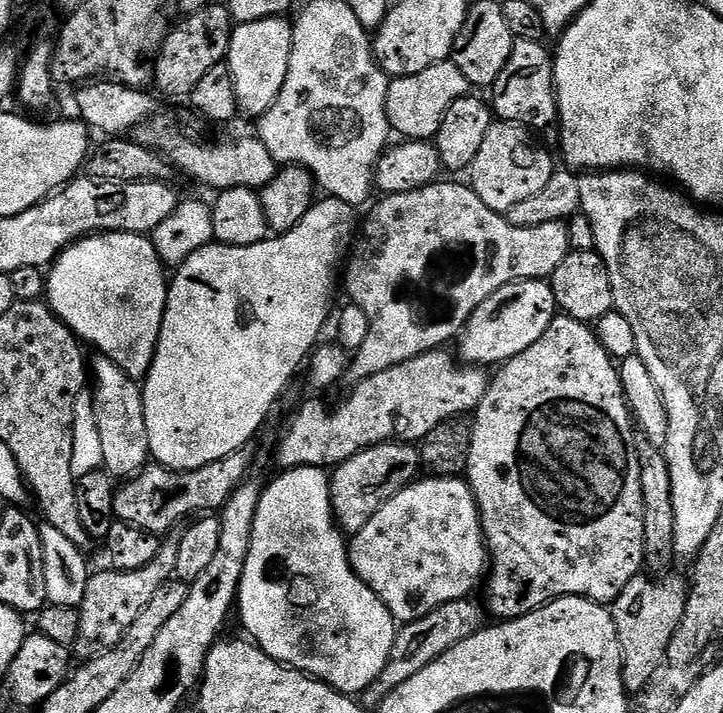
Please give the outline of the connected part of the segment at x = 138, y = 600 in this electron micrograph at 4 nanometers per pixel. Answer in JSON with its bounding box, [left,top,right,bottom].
[74,534,179,661]

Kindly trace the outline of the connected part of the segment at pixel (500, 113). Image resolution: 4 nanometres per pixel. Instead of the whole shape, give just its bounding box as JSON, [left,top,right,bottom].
[490,40,557,133]

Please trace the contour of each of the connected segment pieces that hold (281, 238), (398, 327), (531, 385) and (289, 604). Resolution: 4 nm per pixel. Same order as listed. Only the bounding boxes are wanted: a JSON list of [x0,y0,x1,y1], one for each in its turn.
[[142,198,358,472],[342,182,570,382],[466,314,644,621],[238,468,398,694]]

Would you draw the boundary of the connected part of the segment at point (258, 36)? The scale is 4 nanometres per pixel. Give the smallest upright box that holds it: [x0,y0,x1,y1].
[226,16,292,118]

